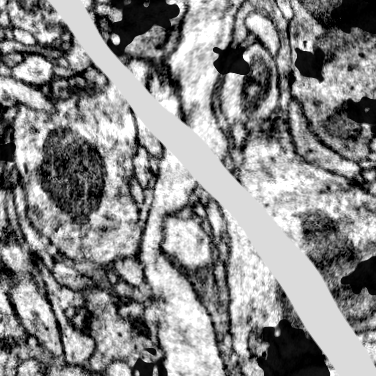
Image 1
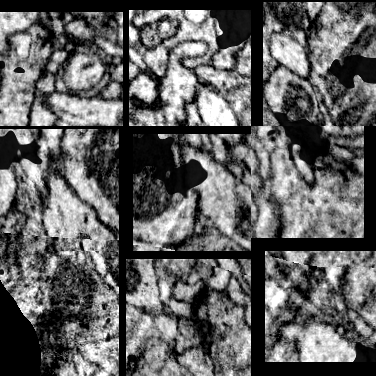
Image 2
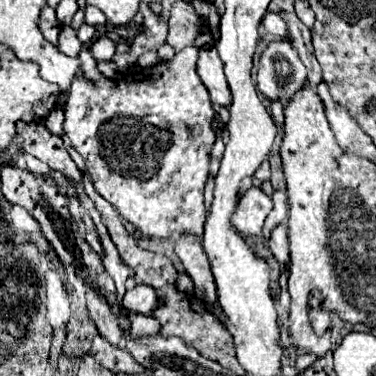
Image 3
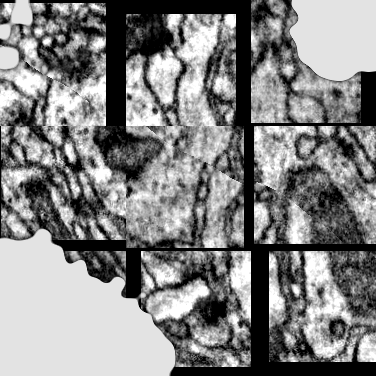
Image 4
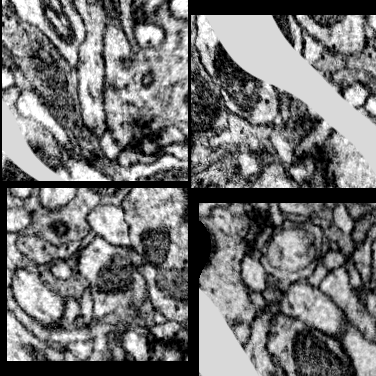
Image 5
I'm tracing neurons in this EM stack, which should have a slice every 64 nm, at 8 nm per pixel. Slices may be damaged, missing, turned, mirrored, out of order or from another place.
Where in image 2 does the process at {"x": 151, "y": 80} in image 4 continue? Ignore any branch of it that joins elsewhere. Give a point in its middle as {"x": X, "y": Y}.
{"x": 215, "y": 113}

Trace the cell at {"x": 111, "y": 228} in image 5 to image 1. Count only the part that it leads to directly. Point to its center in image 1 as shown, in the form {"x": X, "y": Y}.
{"x": 264, "y": 30}

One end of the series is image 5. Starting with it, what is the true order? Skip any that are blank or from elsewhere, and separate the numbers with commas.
5, 2, 1, 3, 4

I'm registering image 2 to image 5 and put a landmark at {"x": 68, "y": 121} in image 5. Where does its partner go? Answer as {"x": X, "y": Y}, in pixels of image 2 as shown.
{"x": 320, "y": 305}

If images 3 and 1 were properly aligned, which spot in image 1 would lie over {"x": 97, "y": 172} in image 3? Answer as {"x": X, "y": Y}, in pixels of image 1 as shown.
{"x": 35, "y": 196}

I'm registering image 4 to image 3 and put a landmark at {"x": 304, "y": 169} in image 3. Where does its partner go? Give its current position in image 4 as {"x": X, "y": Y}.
{"x": 273, "y": 157}

